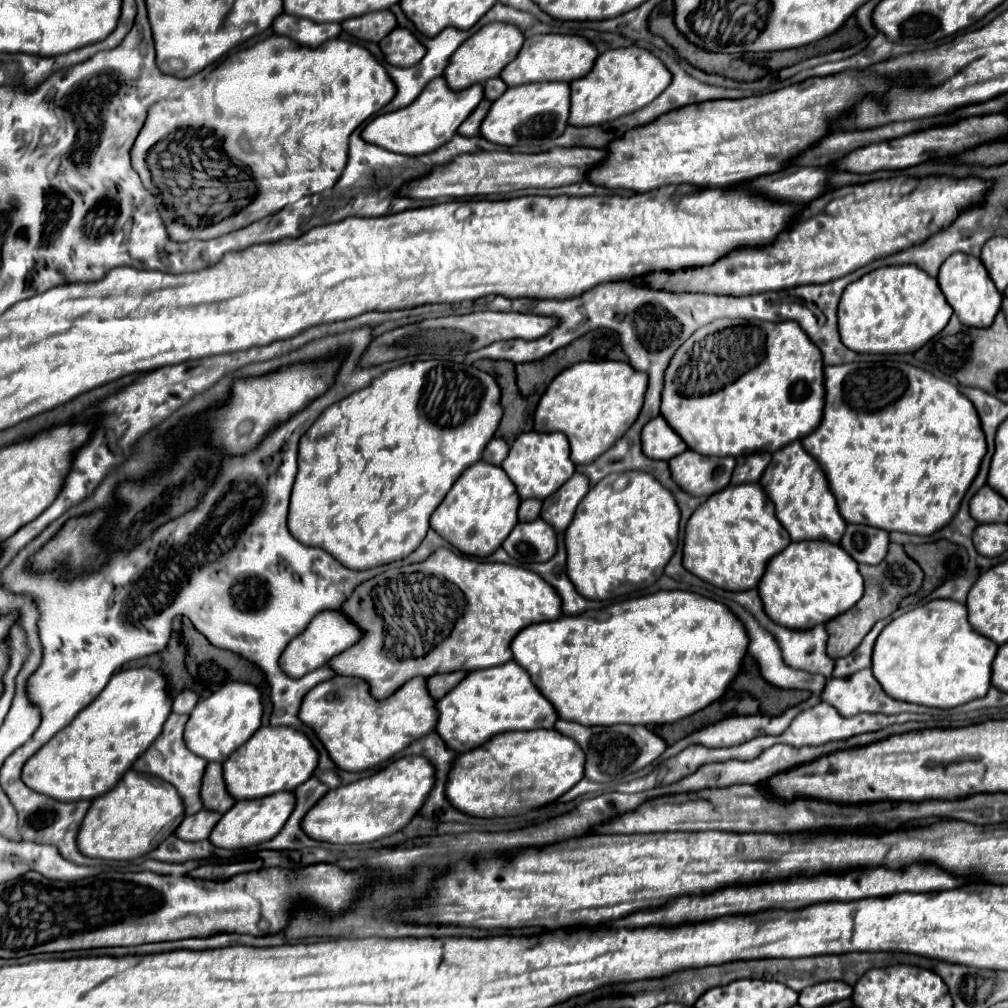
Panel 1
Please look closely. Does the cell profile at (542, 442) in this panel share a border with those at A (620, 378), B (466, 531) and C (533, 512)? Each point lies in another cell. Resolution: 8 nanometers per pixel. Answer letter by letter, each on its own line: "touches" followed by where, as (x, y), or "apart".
A: touches (567, 440)
B: touches (511, 482)
C: touches (532, 497)

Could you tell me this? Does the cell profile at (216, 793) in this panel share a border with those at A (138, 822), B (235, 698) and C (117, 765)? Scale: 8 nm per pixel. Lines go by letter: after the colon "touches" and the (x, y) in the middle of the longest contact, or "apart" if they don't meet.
A: apart
B: touches (216, 761)
C: apart

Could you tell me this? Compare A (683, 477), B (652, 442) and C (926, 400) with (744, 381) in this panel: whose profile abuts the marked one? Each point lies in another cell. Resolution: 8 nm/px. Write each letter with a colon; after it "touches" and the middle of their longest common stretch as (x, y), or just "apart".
A: touches (711, 455)
B: touches (675, 430)
C: touches (823, 405)

